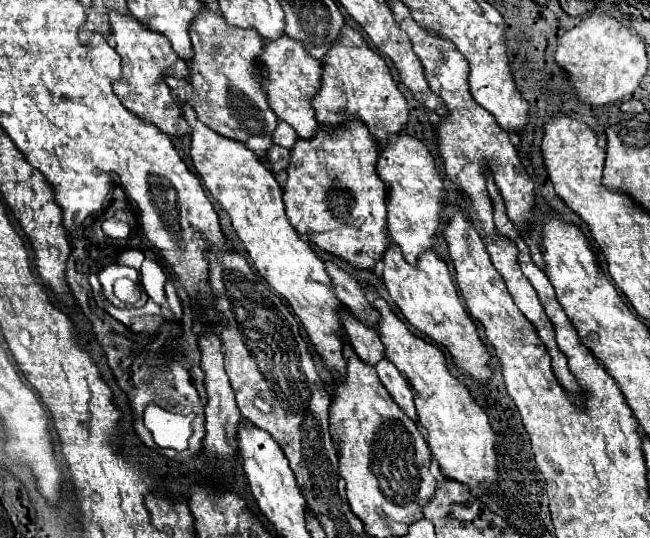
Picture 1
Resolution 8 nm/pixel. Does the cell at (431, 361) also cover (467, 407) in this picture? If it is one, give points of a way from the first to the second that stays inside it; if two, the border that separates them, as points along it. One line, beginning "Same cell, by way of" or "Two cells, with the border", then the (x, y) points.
Same cell, by way of (467, 406)

